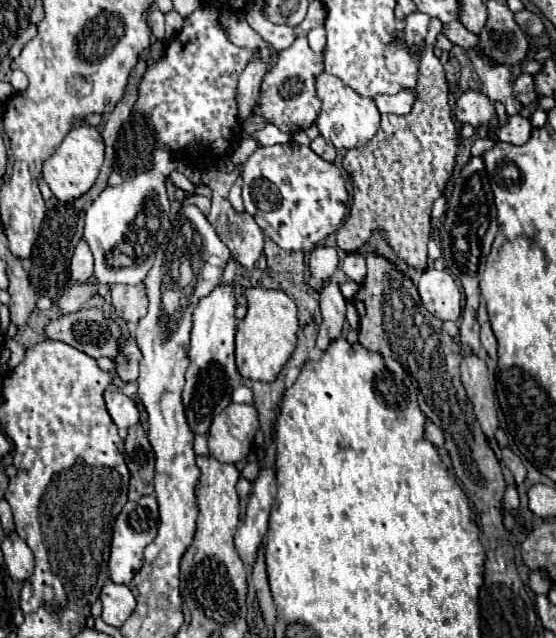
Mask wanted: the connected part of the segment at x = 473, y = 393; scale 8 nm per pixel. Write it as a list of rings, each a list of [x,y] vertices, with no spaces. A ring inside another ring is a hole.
[[[467,355],[461,363],[461,381],[467,389],[467,397],[473,403],[475,417],[481,425],[485,439],[493,441],[497,433],[497,409],[495,409],[495,395],[487,379],[485,361],[475,355]]]

